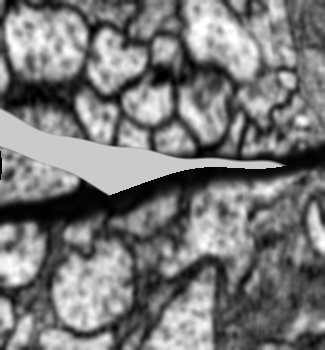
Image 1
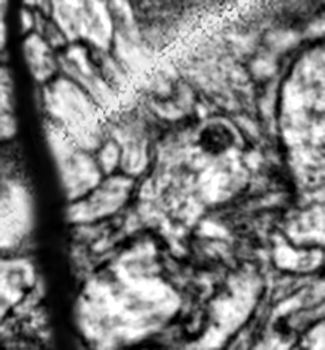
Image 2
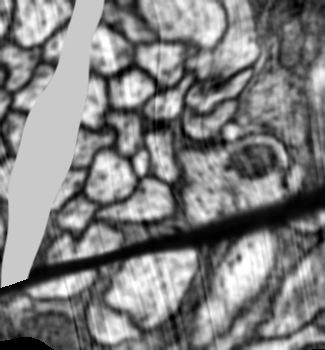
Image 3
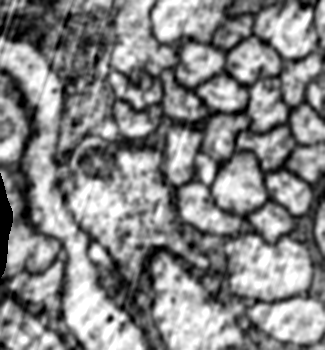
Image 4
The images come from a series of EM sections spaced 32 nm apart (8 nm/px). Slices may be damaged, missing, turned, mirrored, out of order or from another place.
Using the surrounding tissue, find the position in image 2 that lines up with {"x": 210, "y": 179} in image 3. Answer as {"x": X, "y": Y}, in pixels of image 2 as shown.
{"x": 175, "y": 158}

